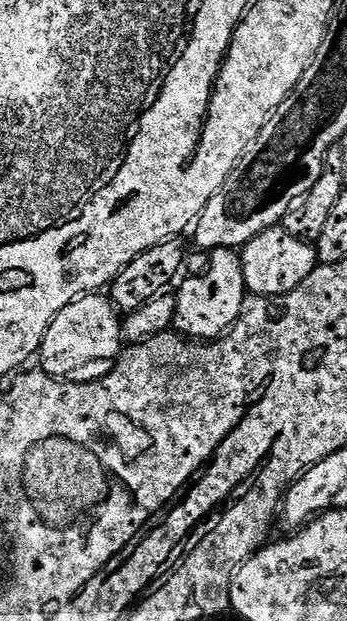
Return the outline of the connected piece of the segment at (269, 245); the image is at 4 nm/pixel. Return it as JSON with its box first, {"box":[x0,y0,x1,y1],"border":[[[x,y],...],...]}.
{"box":[239,225,317,299],"border":[[[277,225],[258,233],[249,243],[239,248],[242,261],[242,277],[248,295],[264,295],[268,299],[277,299],[280,295],[289,295],[317,267],[316,248],[311,242],[291,236],[286,228]]]}

